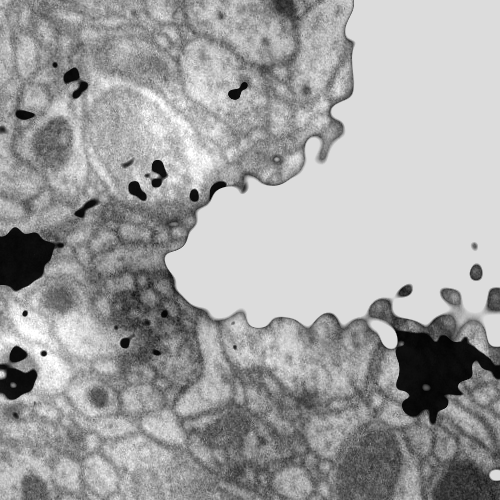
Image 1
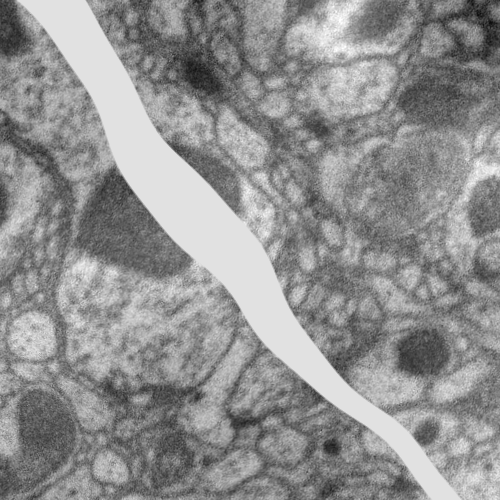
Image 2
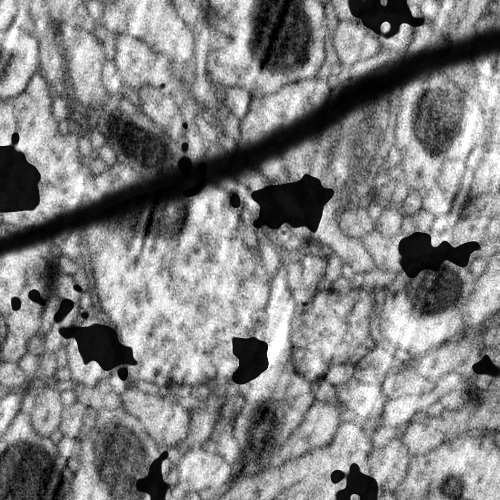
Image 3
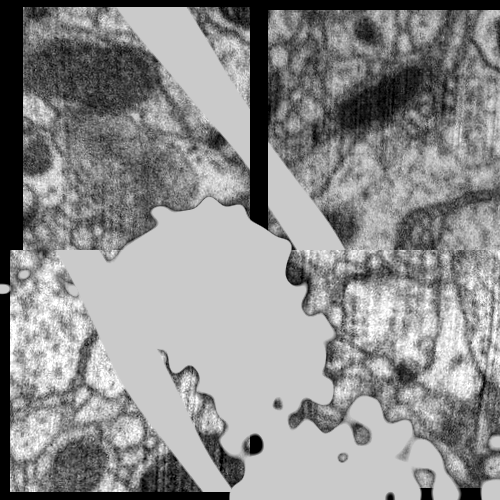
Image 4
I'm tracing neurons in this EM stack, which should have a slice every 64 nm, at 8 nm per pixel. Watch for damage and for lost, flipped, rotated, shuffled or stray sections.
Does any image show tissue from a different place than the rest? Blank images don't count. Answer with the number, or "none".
none

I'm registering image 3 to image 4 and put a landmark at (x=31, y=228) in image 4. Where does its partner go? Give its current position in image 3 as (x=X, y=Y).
(x=439, y=214)

